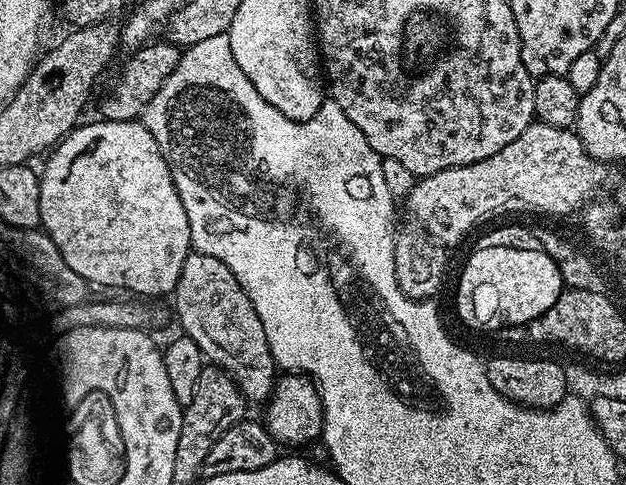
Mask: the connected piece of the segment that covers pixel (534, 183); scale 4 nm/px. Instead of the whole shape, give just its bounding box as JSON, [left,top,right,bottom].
[405,123,608,247]

